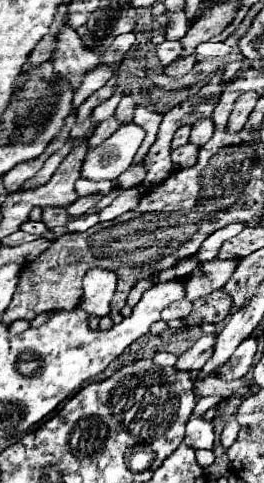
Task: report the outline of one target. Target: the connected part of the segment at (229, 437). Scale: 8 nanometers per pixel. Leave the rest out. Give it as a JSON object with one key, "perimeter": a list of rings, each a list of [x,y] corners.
{"perimeter":[[[236,420],[229,421],[226,423],[224,430],[221,433],[221,444],[223,449],[226,451],[235,441],[240,429],[240,425]]]}

